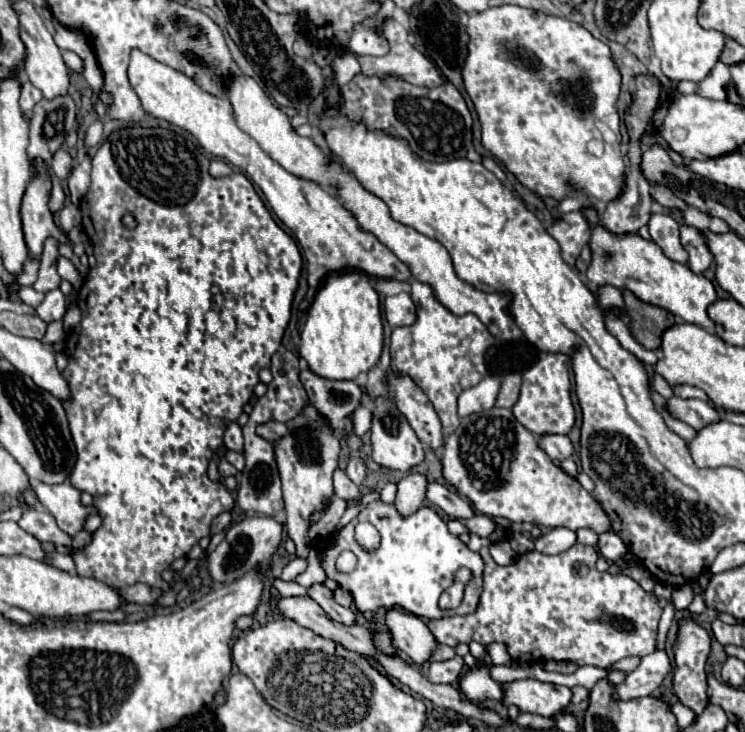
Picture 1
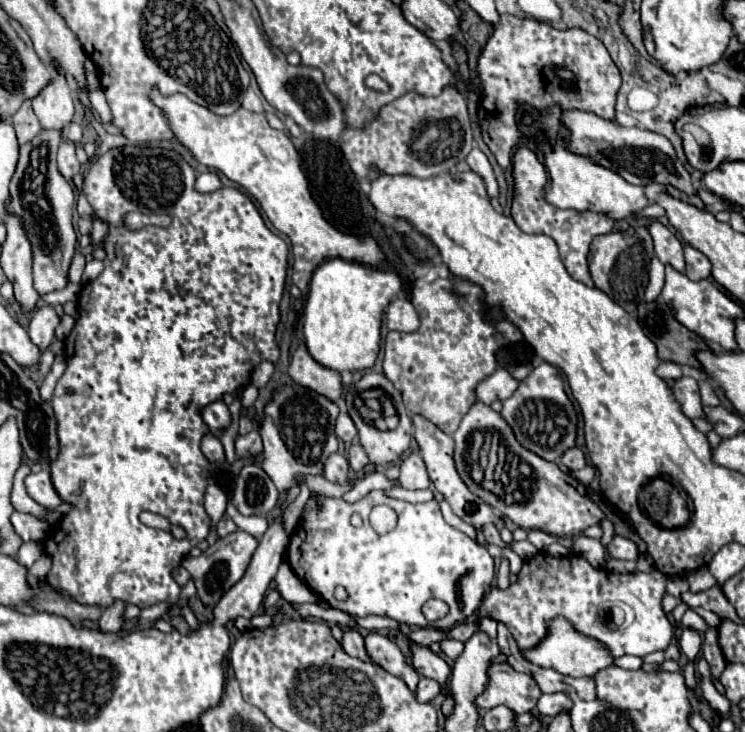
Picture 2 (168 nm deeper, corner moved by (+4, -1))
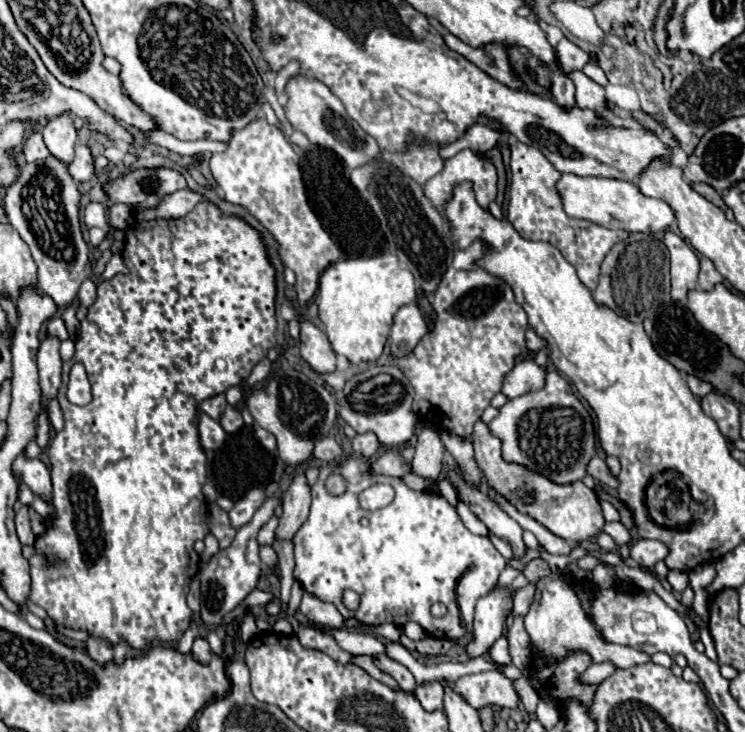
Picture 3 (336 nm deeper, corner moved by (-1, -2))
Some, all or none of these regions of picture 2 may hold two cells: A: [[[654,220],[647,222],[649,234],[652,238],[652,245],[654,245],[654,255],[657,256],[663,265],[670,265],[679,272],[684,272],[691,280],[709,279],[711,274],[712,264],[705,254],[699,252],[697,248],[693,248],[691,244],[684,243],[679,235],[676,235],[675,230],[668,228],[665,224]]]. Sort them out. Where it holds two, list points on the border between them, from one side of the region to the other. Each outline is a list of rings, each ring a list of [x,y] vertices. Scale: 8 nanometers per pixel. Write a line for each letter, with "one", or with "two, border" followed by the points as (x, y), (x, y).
A: two, border (683, 242), (681, 244), (685, 262), (684, 271)

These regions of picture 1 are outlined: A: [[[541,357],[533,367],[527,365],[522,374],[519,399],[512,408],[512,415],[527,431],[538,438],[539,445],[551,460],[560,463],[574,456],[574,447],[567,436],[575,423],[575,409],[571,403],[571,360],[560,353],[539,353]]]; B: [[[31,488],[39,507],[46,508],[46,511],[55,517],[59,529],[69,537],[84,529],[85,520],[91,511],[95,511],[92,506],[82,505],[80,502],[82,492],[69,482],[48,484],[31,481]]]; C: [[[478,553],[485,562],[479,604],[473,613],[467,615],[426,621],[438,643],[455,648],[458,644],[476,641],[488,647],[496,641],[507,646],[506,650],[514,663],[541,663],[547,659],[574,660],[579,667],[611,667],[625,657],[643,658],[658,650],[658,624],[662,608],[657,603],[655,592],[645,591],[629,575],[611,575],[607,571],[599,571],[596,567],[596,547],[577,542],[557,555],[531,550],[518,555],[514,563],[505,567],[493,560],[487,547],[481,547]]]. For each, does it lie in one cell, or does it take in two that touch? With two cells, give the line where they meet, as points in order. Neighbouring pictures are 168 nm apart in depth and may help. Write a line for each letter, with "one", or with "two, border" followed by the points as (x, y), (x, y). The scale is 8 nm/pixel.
A: two, border (566, 435), (543, 434), (538, 438)
B: one
C: one

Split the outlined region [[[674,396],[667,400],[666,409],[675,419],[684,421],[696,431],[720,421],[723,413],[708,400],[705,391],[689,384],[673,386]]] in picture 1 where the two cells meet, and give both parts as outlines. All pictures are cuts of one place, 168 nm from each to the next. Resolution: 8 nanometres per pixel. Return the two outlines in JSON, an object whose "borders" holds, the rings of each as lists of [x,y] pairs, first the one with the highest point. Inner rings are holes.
{"borders":[[[[689,384],[673,386],[673,393],[676,398],[680,399],[702,399],[702,401],[709,401],[705,391]]],[[[673,396],[667,400],[665,408],[675,419],[684,421],[696,431],[703,430],[723,418],[723,413],[712,402],[702,399],[680,399]]]]}

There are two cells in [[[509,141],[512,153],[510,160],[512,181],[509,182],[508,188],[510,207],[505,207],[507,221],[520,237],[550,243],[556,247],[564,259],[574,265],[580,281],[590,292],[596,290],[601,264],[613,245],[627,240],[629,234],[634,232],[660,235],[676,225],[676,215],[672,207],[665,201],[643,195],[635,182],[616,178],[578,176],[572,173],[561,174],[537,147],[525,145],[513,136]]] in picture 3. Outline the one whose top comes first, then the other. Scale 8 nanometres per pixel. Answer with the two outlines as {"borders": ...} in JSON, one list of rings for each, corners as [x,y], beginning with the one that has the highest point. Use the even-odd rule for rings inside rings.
{"borders":[[[[513,136],[509,141],[512,153],[510,160],[512,181],[509,182],[508,188],[510,207],[505,207],[507,221],[520,234],[520,237],[530,241],[550,243],[556,247],[564,259],[574,265],[580,281],[590,292],[593,292],[599,282],[604,258],[613,245],[629,238],[628,232],[606,229],[591,221],[566,215],[557,190],[558,180],[561,176],[560,171],[556,170],[552,162],[537,147],[525,145]]],[[[564,173],[558,180],[557,190],[566,215],[591,221],[606,229],[627,231],[628,234],[640,232],[660,235],[676,225],[672,207],[665,201],[643,195],[635,182]]]]}

